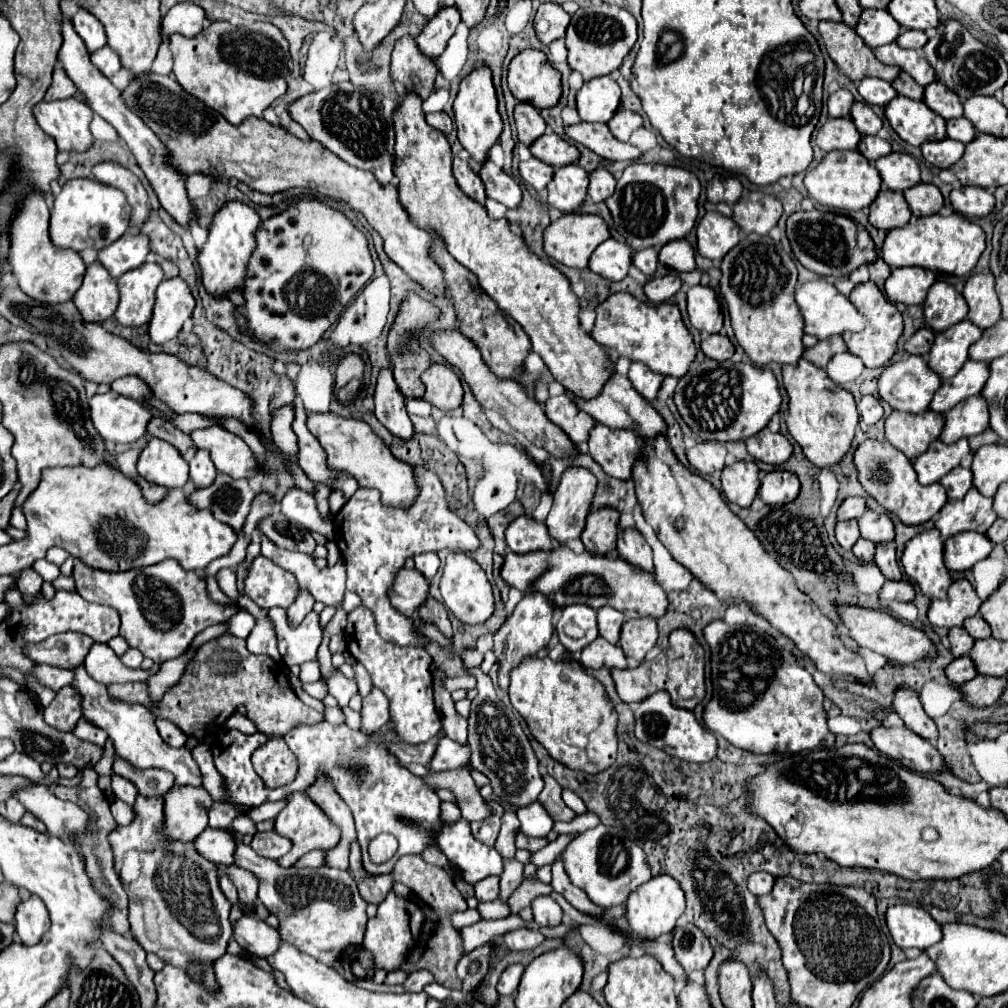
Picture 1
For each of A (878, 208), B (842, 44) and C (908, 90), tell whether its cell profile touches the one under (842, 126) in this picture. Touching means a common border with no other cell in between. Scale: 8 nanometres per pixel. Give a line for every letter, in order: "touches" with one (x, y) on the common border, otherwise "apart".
A: apart
B: apart
C: apart

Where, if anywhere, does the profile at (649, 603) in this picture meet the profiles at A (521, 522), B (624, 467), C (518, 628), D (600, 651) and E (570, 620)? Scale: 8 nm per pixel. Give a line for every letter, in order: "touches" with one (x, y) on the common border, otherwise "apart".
A: touches (531, 551)
B: apart
C: touches (543, 595)
D: apart
E: touches (579, 603)

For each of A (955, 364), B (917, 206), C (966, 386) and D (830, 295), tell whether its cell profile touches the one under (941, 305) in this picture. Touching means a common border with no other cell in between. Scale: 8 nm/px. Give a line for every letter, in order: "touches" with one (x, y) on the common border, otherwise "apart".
A: touches (950, 327)
B: apart
C: apart
D: apart

